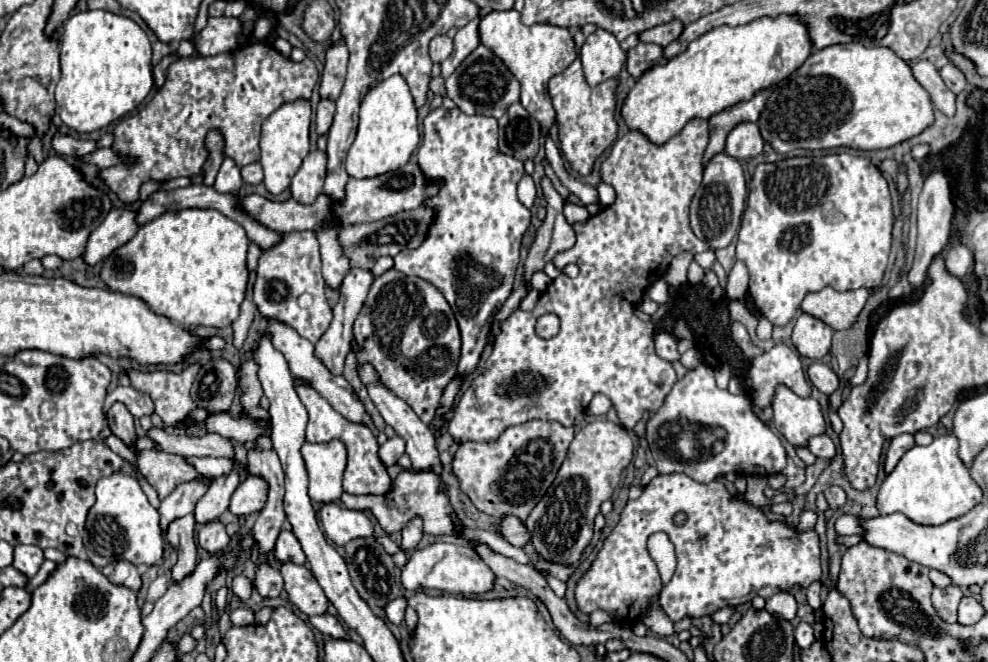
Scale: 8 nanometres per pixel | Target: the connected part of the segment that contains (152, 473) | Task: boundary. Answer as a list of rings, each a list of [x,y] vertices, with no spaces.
[[[142,451],[138,455],[138,471],[154,485],[160,499],[168,497],[176,485],[200,477],[182,457],[164,451]]]

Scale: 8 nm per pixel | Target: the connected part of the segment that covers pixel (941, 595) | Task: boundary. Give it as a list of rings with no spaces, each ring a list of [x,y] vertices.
[[[950,585],[950,587],[934,587],[932,593],[932,603],[938,611],[938,615],[946,621],[946,623],[956,623],[956,611],[958,611],[958,603],[964,597],[962,589],[958,585]]]

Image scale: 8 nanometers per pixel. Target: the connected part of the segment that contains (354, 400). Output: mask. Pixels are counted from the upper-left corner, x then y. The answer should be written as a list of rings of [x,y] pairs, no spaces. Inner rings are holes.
[[[268,319],[268,327],[266,327],[266,335],[270,337],[272,345],[286,357],[288,365],[290,365],[290,371],[294,377],[302,377],[302,379],[308,379],[312,383],[312,387],[340,413],[344,415],[348,421],[352,423],[360,423],[360,425],[372,425],[372,417],[370,413],[366,411],[364,403],[358,399],[356,391],[352,389],[352,385],[344,379],[344,377],[336,377],[332,375],[316,357],[314,357],[314,345],[300,337],[298,331],[292,331],[292,327],[288,327],[286,323],[276,323],[276,319]]]

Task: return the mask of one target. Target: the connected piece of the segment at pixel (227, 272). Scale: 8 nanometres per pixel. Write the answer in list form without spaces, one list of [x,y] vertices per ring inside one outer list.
[[[182,209],[182,211],[168,211],[154,221],[142,225],[138,233],[114,253],[110,253],[100,271],[100,279],[112,291],[130,293],[140,297],[148,303],[148,307],[158,313],[166,315],[174,323],[182,327],[228,327],[240,311],[240,303],[244,299],[248,269],[246,269],[246,249],[248,237],[240,223],[220,215],[220,211],[212,209]]]

